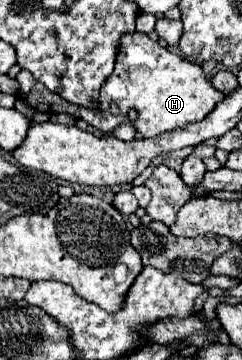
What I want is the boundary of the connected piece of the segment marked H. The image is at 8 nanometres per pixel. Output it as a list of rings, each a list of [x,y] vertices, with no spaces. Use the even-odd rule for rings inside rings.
[[[139,32],[123,36],[123,44],[119,44],[115,70],[101,88],[97,108],[79,108],[63,100],[61,96],[47,92],[47,88],[43,88],[43,84],[39,84],[27,70],[21,70],[17,74],[17,82],[17,98],[21,98],[31,110],[47,114],[65,112],[73,118],[85,120],[89,126],[103,132],[111,132],[119,124],[125,124],[129,120],[129,112],[135,110],[135,128],[143,138],[153,138],[157,134],[171,132],[185,124],[201,122],[223,100],[223,92],[213,88],[199,64],[189,62],[181,54],[169,52],[159,42],[151,40],[147,34]]]

